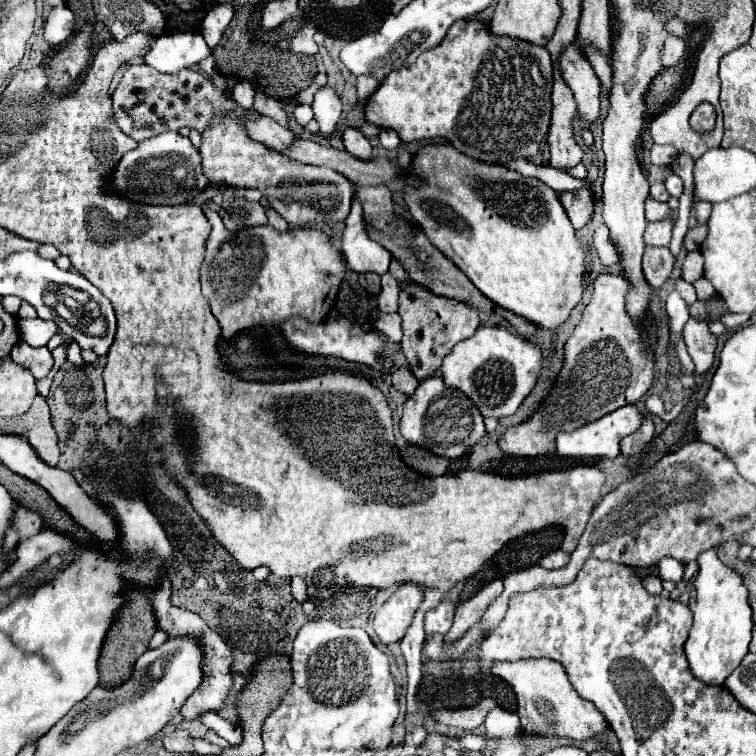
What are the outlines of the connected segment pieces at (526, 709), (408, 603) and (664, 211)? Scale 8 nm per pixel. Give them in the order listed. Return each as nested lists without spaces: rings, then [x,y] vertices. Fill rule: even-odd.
[[[524,658],[516,662],[494,662],[490,672],[512,686],[518,700],[518,716],[526,734],[556,734],[574,740],[592,738],[608,728],[602,712],[572,688],[564,668],[550,658]]]
[[[404,584],[374,616],[374,630],[382,644],[396,644],[406,634],[416,610],[424,602],[424,590],[418,584]]]
[[[652,198],[646,200],[646,220],[656,222],[656,220],[662,220],[662,218],[668,218],[668,214],[670,214],[668,204],[656,202],[656,200],[652,200]]]

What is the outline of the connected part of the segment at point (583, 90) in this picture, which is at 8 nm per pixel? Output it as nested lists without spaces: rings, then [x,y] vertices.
[[[570,46],[560,56],[562,78],[574,92],[578,114],[586,126],[592,126],[600,118],[600,80],[596,78],[590,62]]]

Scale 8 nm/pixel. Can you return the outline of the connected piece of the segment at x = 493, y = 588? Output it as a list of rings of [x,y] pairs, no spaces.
[[[502,578],[490,582],[488,586],[484,586],[476,596],[472,596],[470,600],[462,602],[456,610],[454,616],[454,624],[450,628],[450,632],[446,634],[446,640],[456,640],[458,636],[462,636],[472,624],[476,624],[478,618],[482,618],[482,614],[486,612],[486,608],[502,594],[504,590],[504,582]]]

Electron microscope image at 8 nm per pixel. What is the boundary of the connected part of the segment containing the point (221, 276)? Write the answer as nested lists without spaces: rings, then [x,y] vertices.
[[[208,204],[202,210],[212,224],[206,240],[206,258],[200,268],[202,296],[210,302],[224,340],[232,340],[250,326],[278,328],[278,324],[292,316],[300,316],[312,324],[326,320],[336,302],[346,264],[322,230],[290,228],[290,232],[276,232],[266,224],[230,232]]]

